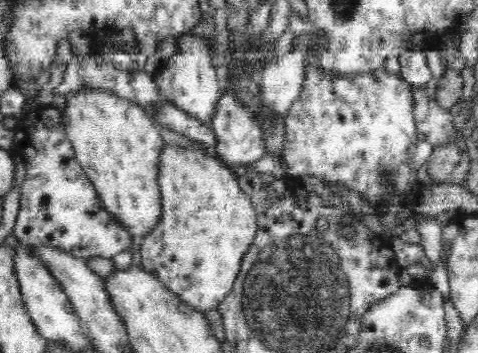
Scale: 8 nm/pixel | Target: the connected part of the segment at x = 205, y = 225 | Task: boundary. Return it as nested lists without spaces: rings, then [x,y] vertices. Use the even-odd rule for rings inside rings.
[[[163,145],[158,157],[157,179],[161,193],[161,217],[154,228],[136,245],[137,262],[145,271],[160,278],[161,283],[173,290],[181,301],[194,310],[205,313],[217,310],[222,298],[229,293],[240,272],[240,265],[246,250],[257,233],[255,208],[249,195],[235,181],[234,171],[217,157],[207,155],[203,149],[191,146]]]

